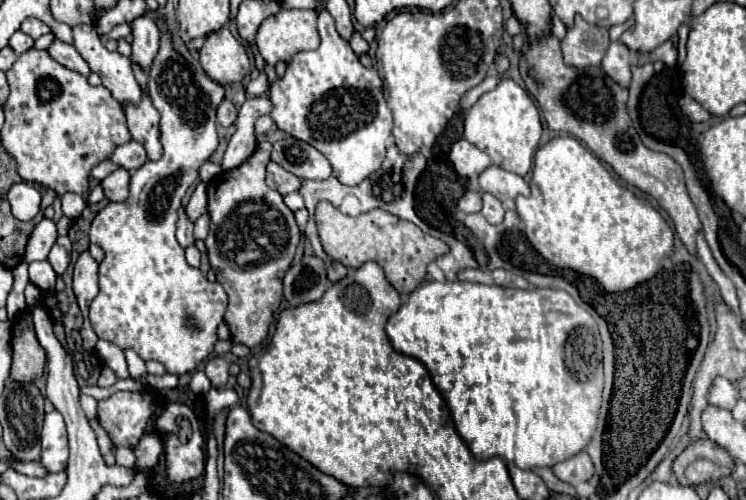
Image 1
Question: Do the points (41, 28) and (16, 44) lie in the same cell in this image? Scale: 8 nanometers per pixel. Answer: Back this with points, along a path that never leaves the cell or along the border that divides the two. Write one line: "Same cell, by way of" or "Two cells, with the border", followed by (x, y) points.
Two cells, with the border (20, 29), (22, 32), (24, 32), (24, 34), (31, 36), (35, 41)

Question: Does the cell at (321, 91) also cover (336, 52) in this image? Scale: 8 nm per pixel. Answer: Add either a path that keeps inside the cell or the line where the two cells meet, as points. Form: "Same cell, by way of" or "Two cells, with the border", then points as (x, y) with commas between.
Same cell, by way of (326, 71)

